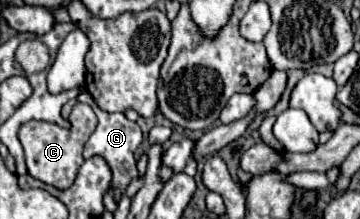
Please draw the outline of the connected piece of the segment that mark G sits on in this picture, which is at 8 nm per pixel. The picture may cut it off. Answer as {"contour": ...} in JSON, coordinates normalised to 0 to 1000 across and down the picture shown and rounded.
{"contour":[[[228,416],[211,452],[194,452],[194,461],[172,489],[172,534],[178,534],[178,543],[194,525],[194,498],[206,489],[211,461],[244,470],[244,479],[261,498],[267,534],[272,534],[272,580],[267,580],[267,598],[250,616],[250,635],[244,635],[244,653],[239,653],[239,671],[233,671],[233,726],[261,717],[261,708],[289,717],[289,735],[300,744],[300,763],[306,763],[306,781],[311,781],[311,854],[306,854],[306,872],[317,881],[317,918],[328,927],[328,918],[333,918],[333,890],[344,881],[344,863],[356,854],[356,836],[383,808],[372,689],[400,635],[397,603],[383,566],[356,548],[344,516],[297,516],[283,507],[283,498],[267,479],[267,461],[250,443],[244,416]]]}

